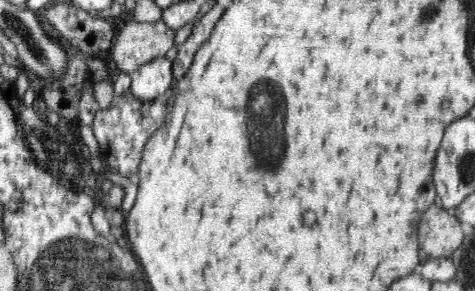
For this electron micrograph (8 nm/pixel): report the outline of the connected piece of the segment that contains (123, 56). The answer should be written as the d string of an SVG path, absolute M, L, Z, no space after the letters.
M162 18L154 23L128 19L117 38L113 60L120 72L131 74L154 58L164 56L175 46L176 30Z

